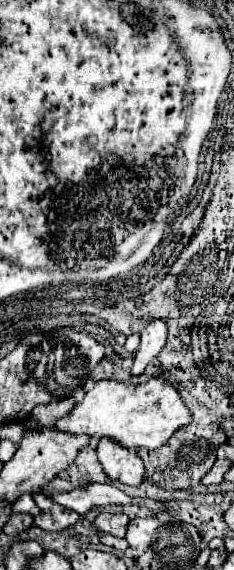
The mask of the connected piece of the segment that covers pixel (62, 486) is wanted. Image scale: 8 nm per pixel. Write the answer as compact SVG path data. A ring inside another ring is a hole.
M55 476L55 478L49 482L49 486L43 490L43 494L45 494L47 498L51 498L51 500L53 500L53 494L55 494L55 492L71 492L73 488L85 490L87 486L89 486L89 482L85 482L85 484L71 484L69 480L63 480L63 478Z

